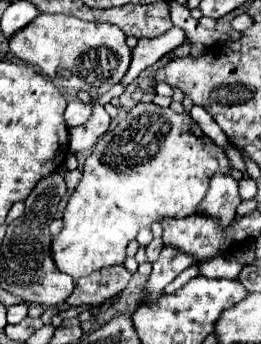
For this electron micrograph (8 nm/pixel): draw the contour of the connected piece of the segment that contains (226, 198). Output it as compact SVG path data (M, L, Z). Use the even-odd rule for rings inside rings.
M217 174L211 180L209 192L199 204L199 212L217 216L221 224L229 224L235 218L235 210L241 204L241 196L237 192L237 180L225 174Z

